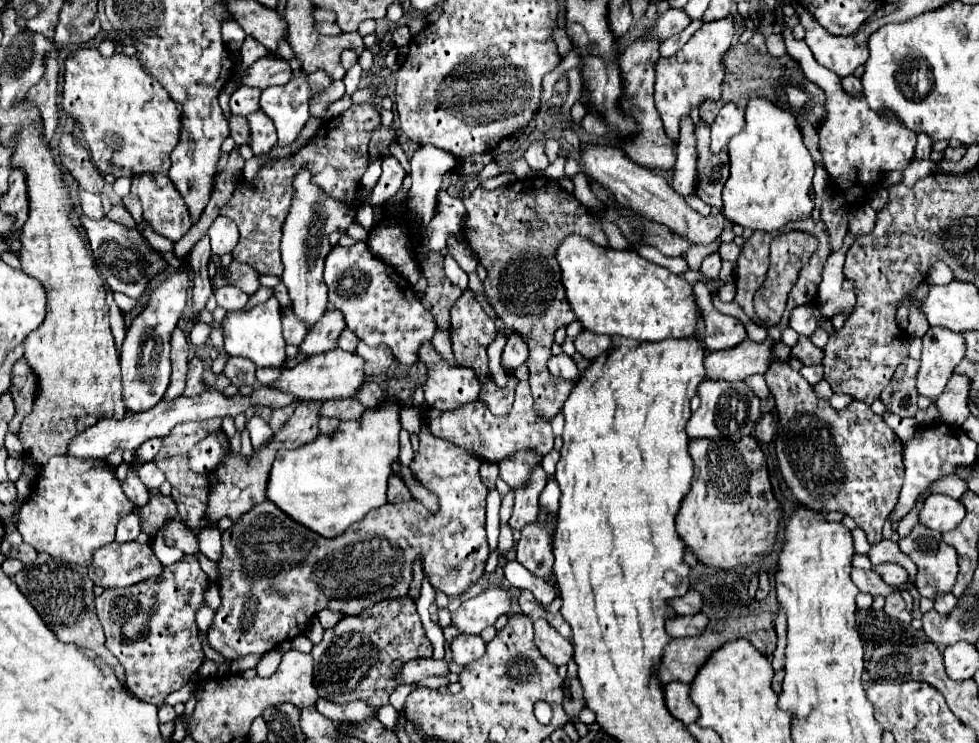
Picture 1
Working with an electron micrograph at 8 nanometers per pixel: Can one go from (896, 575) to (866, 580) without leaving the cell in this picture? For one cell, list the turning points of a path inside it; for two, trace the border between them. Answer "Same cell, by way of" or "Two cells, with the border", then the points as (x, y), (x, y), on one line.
Two cells, with the border (873, 570), (889, 586), (899, 587), (900, 585), (909, 582)

